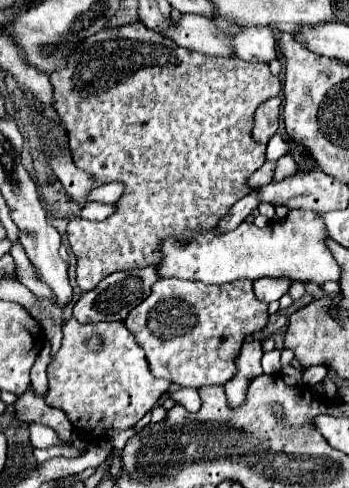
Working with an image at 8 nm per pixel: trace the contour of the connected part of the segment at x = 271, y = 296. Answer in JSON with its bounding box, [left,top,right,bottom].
[253,277,289,303]

